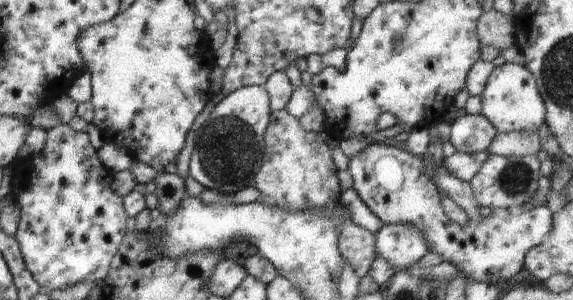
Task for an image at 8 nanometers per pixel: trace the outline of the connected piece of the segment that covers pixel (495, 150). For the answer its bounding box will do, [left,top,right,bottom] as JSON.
[487,131,540,157]

